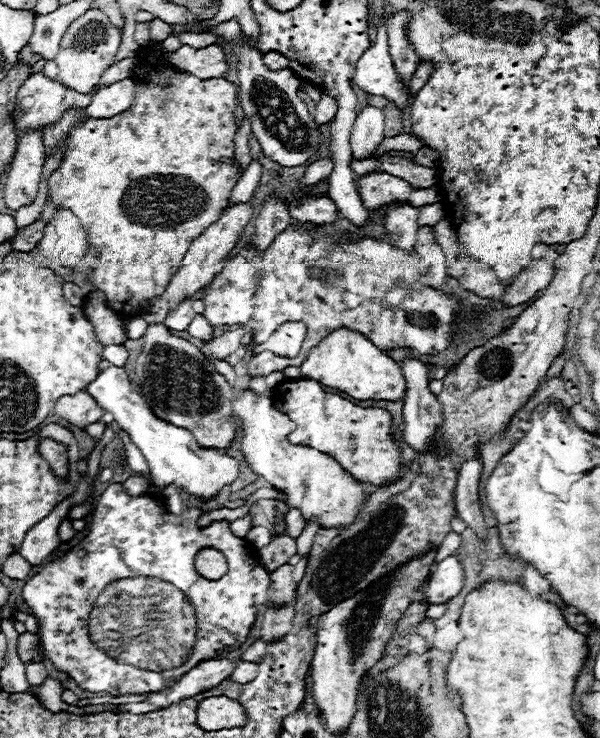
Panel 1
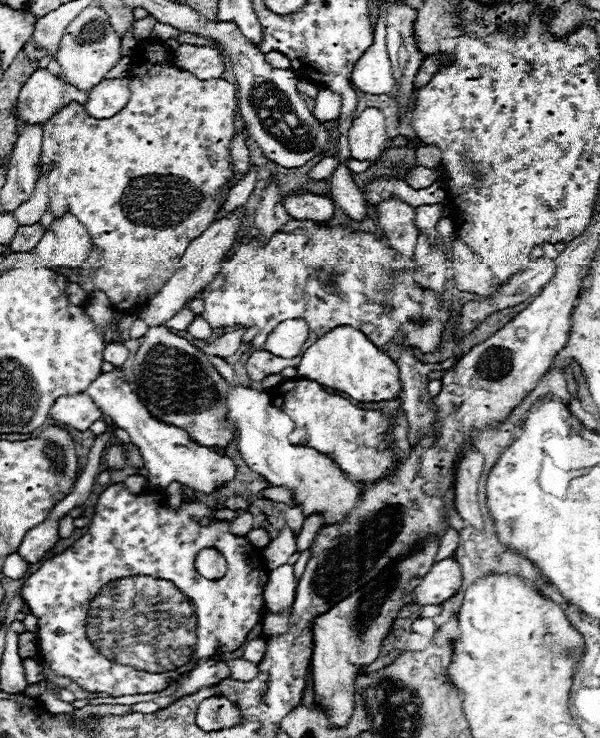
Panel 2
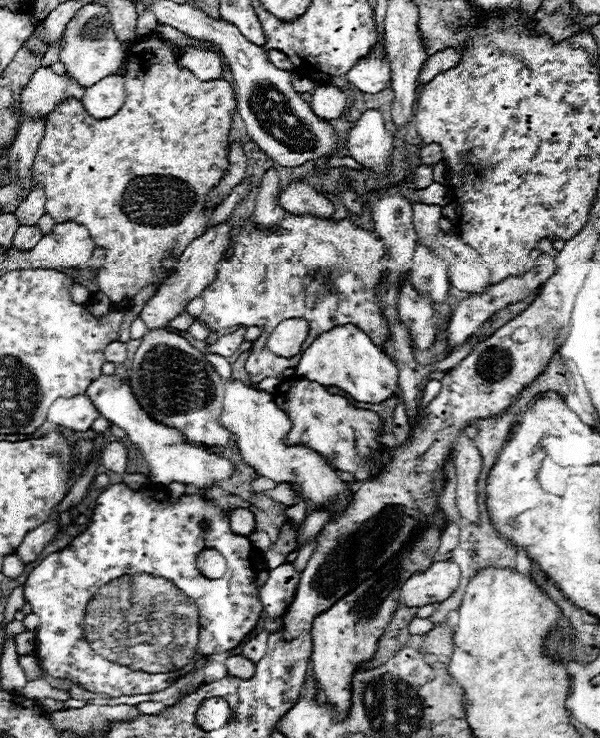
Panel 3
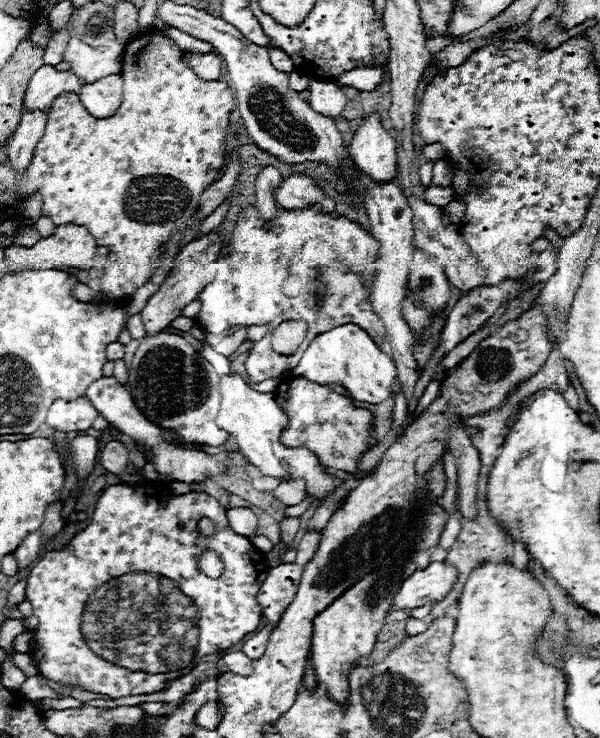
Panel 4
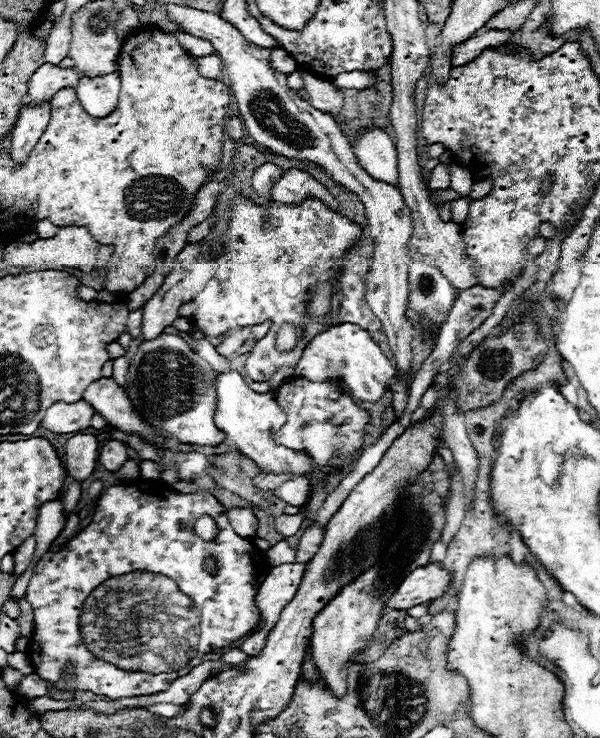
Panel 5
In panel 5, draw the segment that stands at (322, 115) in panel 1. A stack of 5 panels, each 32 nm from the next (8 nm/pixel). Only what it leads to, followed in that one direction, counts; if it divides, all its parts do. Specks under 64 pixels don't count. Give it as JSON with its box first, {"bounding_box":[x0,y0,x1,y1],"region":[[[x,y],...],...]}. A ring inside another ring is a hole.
{"bounding_box":[300,72,344,116],"region":[[[300,72],[302,78],[304,78],[304,88],[308,90],[310,94],[310,104],[324,112],[324,114],[332,114],[336,116],[344,104],[344,96],[338,88],[334,88],[328,80],[322,80],[322,78],[316,78],[312,74],[306,74],[306,72]]]}

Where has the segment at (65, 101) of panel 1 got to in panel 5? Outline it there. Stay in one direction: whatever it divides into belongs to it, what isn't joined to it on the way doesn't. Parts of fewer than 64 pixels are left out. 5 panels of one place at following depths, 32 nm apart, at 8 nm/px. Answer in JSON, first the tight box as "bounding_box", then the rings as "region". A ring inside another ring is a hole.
{"bounding_box":[26,64,78,104],"region":[[[42,64],[28,82],[28,94],[26,104],[42,104],[50,102],[52,96],[62,88],[78,88],[78,74],[68,68],[60,68],[54,64]]]}

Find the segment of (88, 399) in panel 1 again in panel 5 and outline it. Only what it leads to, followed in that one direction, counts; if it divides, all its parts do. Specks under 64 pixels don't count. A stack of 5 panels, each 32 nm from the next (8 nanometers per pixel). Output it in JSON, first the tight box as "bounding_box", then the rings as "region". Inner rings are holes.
{"bounding_box":[44,398,94,434],"region":[[[82,398],[78,402],[66,404],[66,402],[54,402],[46,416],[44,416],[44,424],[48,430],[58,432],[58,434],[68,434],[68,432],[80,432],[90,428],[90,420],[94,416],[94,408]]]}

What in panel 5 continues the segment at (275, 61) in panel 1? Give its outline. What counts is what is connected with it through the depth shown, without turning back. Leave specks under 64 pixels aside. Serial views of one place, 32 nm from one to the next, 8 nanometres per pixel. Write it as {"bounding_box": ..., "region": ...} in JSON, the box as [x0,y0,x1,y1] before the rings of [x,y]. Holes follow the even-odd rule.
{"bounding_box":[270,48,292,76],"region":[[[274,48],[270,50],[270,58],[272,58],[272,66],[278,70],[278,72],[284,72],[286,76],[292,74],[292,58],[280,50],[280,48]]]}

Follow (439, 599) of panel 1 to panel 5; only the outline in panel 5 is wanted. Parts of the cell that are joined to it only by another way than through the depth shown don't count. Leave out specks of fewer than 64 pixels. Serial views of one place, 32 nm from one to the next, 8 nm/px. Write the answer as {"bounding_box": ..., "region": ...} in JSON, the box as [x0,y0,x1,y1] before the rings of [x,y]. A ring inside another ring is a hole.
{"bounding_box":[388,562,450,610],"region":[[[432,562],[424,568],[416,568],[402,580],[398,590],[392,594],[392,598],[388,600],[388,608],[408,610],[418,604],[428,604],[448,590],[450,580],[450,570],[442,568],[438,562]]]}

